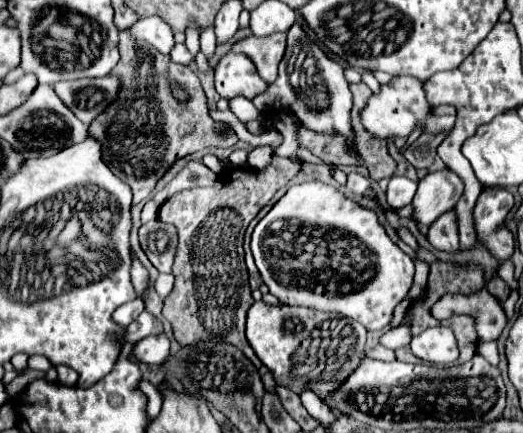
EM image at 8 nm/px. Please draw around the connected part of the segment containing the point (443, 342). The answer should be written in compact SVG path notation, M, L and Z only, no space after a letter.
M439 325L412 338L413 355L429 363L453 363L459 357L455 335L448 326Z

